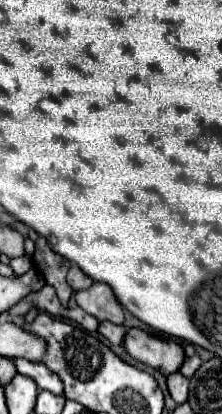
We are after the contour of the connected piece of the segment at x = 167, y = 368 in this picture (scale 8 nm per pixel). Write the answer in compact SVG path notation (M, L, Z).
M131 328L123 342L125 350L139 362L163 372L165 376L177 372L185 360L181 344L175 340L161 340L141 328Z

